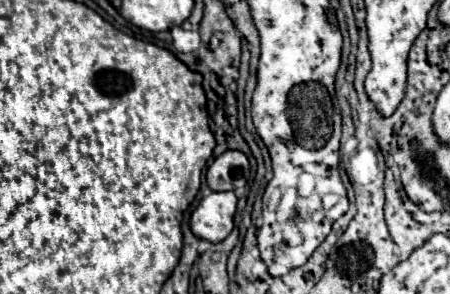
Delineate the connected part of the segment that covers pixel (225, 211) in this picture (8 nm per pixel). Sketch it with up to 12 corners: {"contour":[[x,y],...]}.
{"contour":[[211,192],[193,210],[197,238],[221,242],[233,230],[237,196]]}

